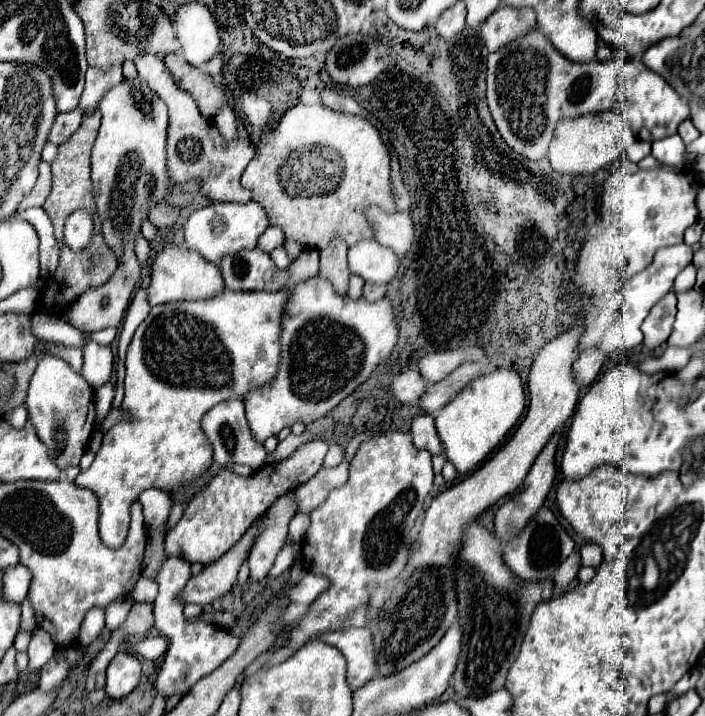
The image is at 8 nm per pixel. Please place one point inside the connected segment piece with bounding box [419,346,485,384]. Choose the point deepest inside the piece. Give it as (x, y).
(434, 367)

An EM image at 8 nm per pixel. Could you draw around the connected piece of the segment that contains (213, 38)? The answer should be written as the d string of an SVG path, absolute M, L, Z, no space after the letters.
M183 4L177 10L175 30L181 52L191 66L203 66L219 52L219 28L203 4Z

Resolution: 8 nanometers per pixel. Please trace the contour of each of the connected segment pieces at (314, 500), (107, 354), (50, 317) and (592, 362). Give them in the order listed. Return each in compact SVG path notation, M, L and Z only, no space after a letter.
M343 460L335 468L321 468L309 482L293 490L293 500L297 502L297 514L311 514L317 506L325 502L329 492L337 486L343 486L349 478L349 462Z
M89 340L87 346L83 348L85 354L85 362L83 362L83 370L81 376L93 386L99 388L105 382L109 382L111 372L113 372L113 354L109 346L99 346L97 342Z
M33 312L33 334L37 340L47 340L63 346L83 348L85 336L65 320L61 320L57 314L51 312Z
M599 346L587 348L579 356L579 360L575 362L573 370L575 370L575 380L579 382L581 388L587 388L587 386L593 384L593 380L599 376L603 360L605 360L605 352Z

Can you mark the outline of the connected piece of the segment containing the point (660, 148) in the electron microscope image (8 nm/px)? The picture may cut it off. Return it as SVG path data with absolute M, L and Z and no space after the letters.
M675 134L663 140L657 140L651 144L651 154L661 162L661 164L681 164L685 146L683 140Z

